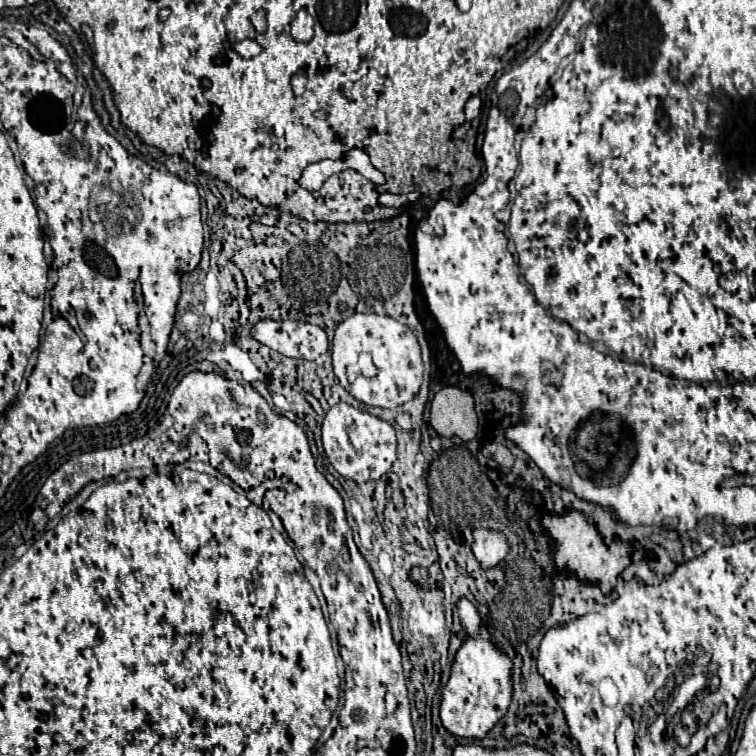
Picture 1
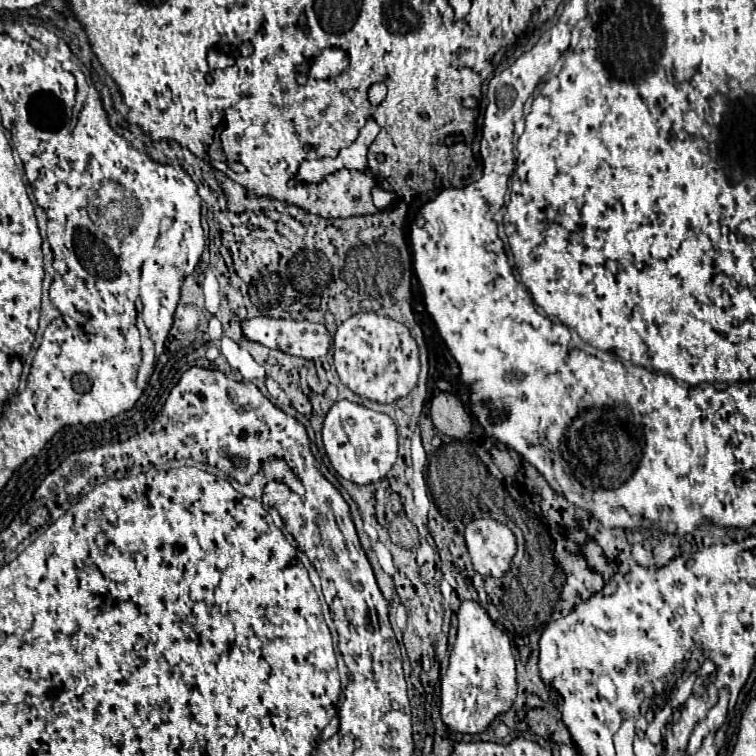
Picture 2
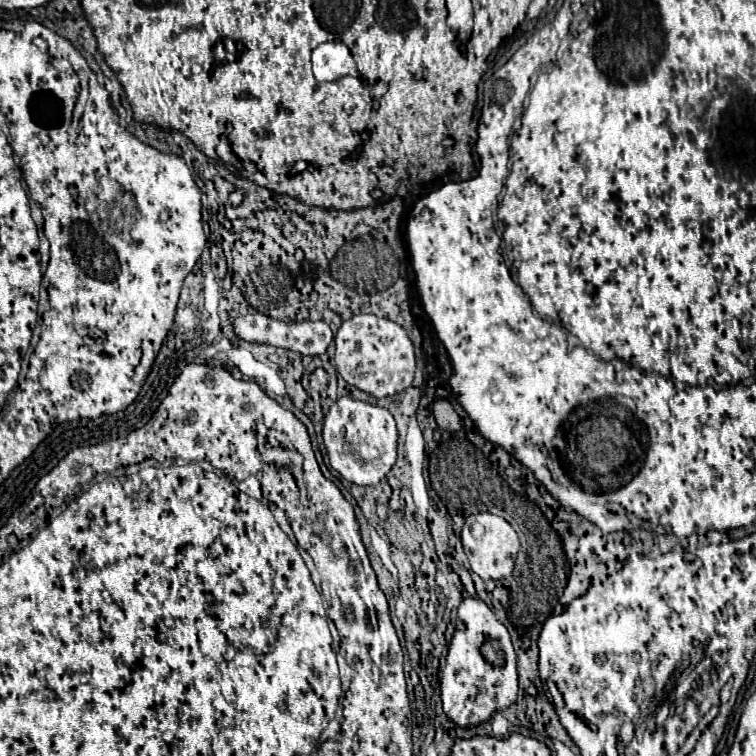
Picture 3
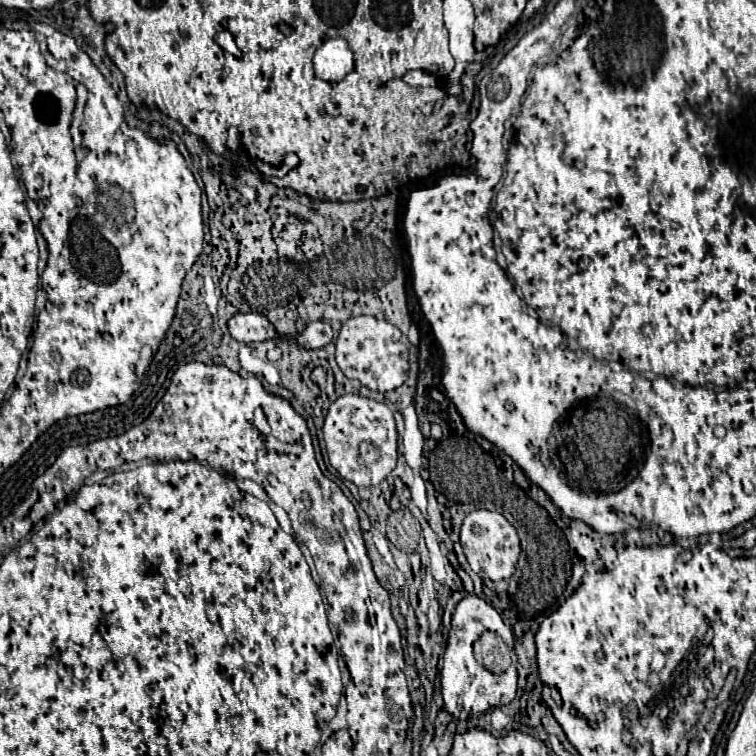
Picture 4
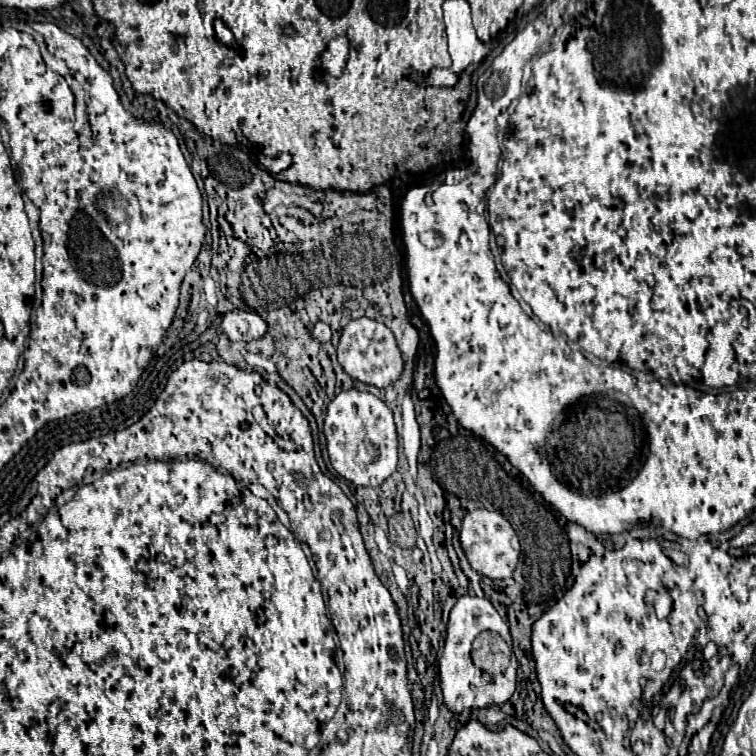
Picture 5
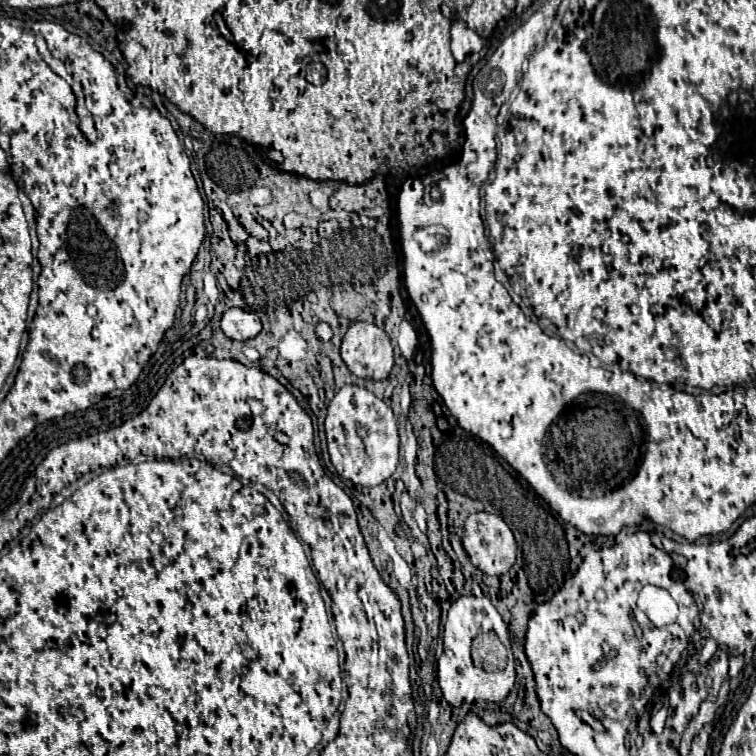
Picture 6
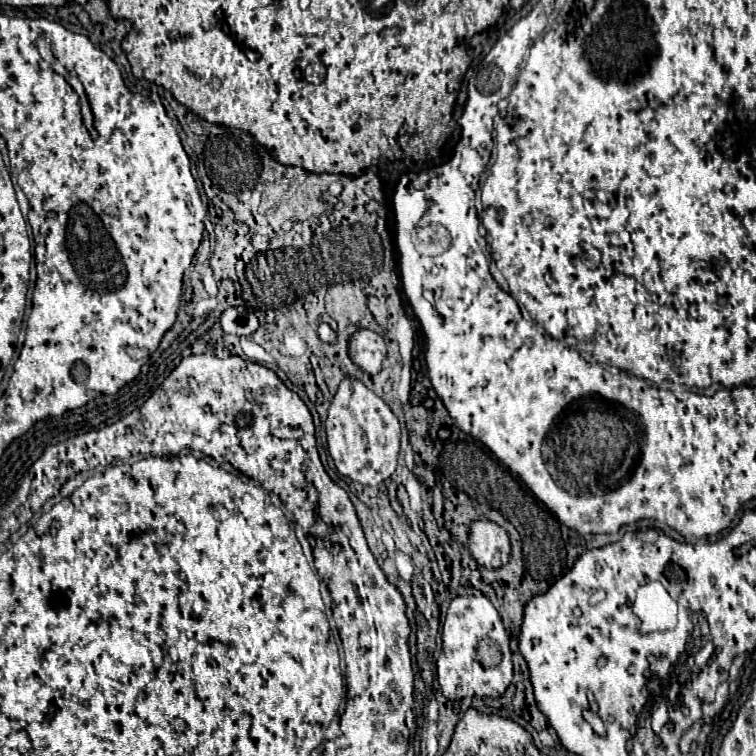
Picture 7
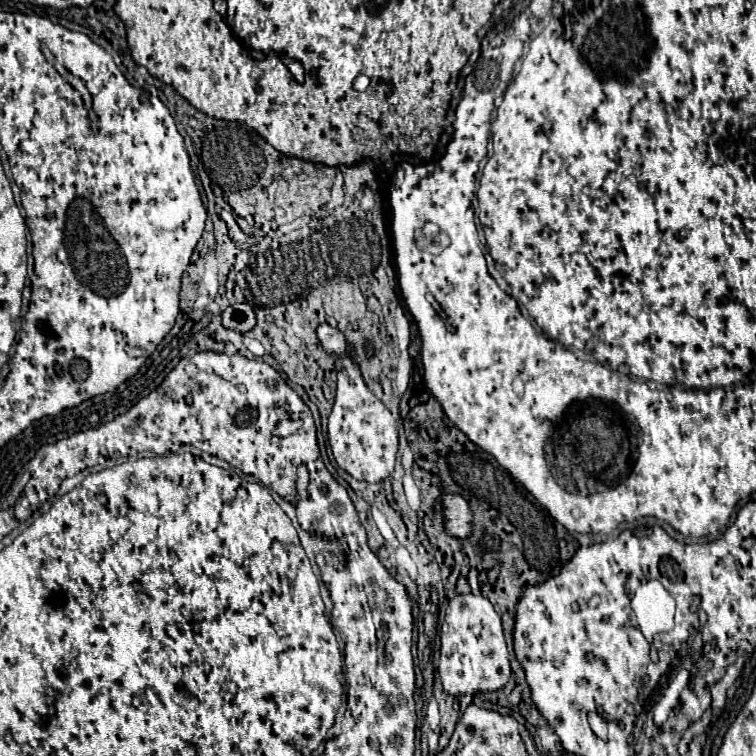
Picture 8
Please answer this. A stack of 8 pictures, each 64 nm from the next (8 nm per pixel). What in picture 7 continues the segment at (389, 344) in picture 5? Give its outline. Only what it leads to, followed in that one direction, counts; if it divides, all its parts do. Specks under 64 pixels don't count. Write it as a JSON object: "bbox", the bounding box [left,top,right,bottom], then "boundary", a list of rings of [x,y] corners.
{"bbox":[348,328,388,376],"boundary":[[[358,328],[348,338],[348,356],[362,372],[374,376],[382,370],[388,356],[388,346],[382,334],[368,328]]]}

